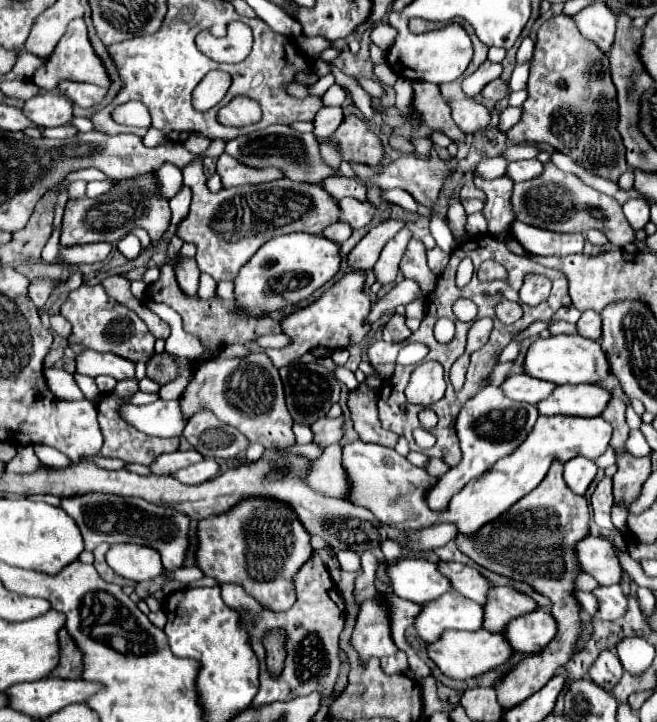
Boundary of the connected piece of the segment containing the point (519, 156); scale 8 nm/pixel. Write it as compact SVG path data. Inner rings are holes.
M520 143L514 146L509 147L507 150L502 152L500 156L507 158L509 162L524 160L524 159L533 159L539 153L539 149L532 145L526 143Z

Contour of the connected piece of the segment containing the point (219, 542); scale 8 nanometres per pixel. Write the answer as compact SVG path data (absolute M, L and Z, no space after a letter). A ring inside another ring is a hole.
M263 496L245 498L225 514L201 520L197 536L197 564L205 576L213 576L221 584L241 584L247 594L255 596L267 608L287 610L293 606L293 586L289 586L289 578L293 578L297 566L309 558L313 548L309 544L311 534L289 504Z

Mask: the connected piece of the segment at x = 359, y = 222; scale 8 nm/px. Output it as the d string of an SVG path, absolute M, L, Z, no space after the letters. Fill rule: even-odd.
M343 198L341 200L341 220L349 222L355 230L365 228L375 214L375 204L367 200L357 200L357 198Z

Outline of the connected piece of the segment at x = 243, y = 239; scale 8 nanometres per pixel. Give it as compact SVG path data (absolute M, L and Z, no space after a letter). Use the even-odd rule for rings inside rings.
M202 159L182 169L183 182L191 188L193 200L187 218L177 226L177 236L183 242L197 246L195 262L201 272L213 276L217 282L235 280L241 266L271 238L289 232L321 234L327 226L339 220L339 204L321 186L311 182L275 180L265 184L223 188L209 192Z

